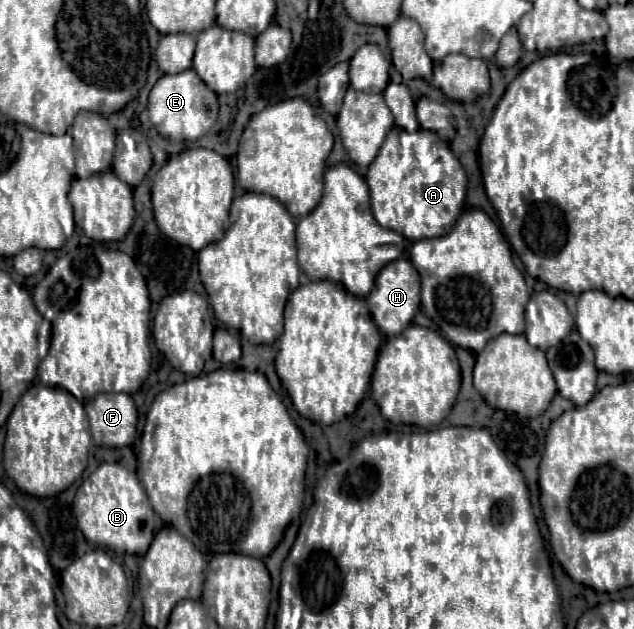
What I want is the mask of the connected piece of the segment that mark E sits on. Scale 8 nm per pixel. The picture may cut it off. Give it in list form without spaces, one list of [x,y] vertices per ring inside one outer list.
[[[190,68],[180,74],[164,74],[150,92],[148,114],[156,130],[170,140],[198,140],[204,136],[218,116],[218,98],[216,94],[198,78]]]

